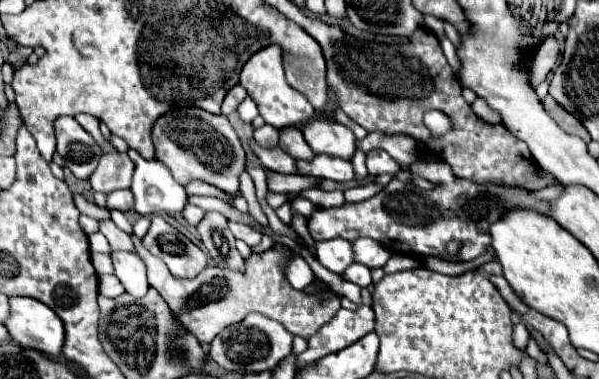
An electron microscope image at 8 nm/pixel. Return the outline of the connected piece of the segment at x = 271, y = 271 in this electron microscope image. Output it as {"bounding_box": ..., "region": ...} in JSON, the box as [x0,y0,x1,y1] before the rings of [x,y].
{"bounding_box":[130,234,340,342],"region":[[[130,234],[130,240],[134,242],[136,254],[148,266],[150,286],[154,286],[162,294],[162,298],[168,302],[172,314],[200,342],[210,342],[218,332],[222,332],[226,328],[226,324],[242,322],[250,312],[260,312],[272,320],[278,320],[290,334],[302,336],[304,340],[308,340],[326,322],[330,322],[334,318],[334,314],[340,310],[340,298],[330,288],[318,290],[314,294],[306,294],[304,290],[296,290],[290,286],[290,282],[286,278],[286,264],[290,260],[290,248],[284,244],[276,242],[270,250],[266,250],[262,254],[252,252],[244,260],[244,270],[234,272],[230,268],[208,266],[196,278],[180,280],[170,274],[170,270],[166,268],[166,264],[162,260],[152,256],[142,246],[142,240],[136,234]]]}

